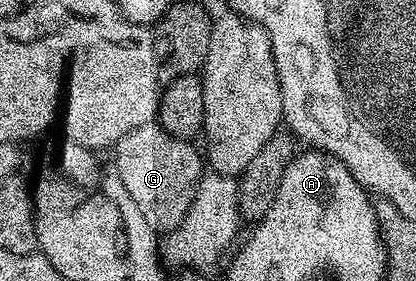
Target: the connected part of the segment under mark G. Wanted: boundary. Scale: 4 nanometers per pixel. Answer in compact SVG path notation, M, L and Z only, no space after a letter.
M152 121L140 128L132 128L128 136L112 147L112 161L119 170L124 187L136 200L141 215L157 232L175 230L180 220L188 216L188 208L192 208L196 188L204 173L203 155L194 145L193 141L172 136L157 121Z

